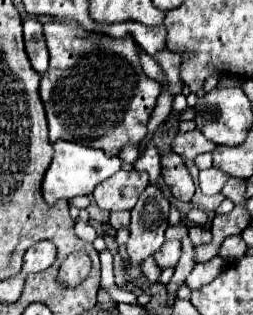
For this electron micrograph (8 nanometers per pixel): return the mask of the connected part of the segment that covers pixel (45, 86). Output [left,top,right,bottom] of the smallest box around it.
[41,21,161,157]

